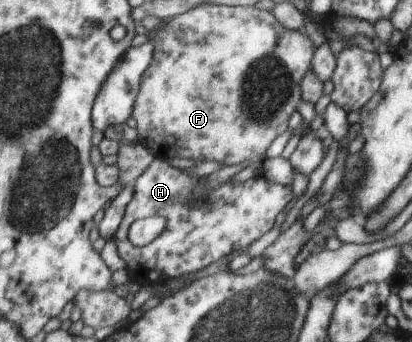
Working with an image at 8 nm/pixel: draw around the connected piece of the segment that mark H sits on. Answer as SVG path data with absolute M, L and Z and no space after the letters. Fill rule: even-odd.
M155 158L152 165L148 166L145 172L138 178L132 199L129 201L124 219L114 239L118 254L125 261L132 280L139 284L143 282L144 284L159 286L164 284L166 279L198 273L200 269L220 261L222 257L226 257L226 255L230 255L230 253L234 253L238 249L248 247L252 241L260 239L270 229L275 229L284 207L294 199L292 184L284 185L270 180L264 181L260 175L240 184L234 184L231 180L228 180L221 186L211 189L205 198L201 198L198 193L201 179L194 177L186 169L181 170L172 167L167 159L162 158ZM159 215L167 217L164 233L147 246L135 246L129 240L131 225L138 220Z

